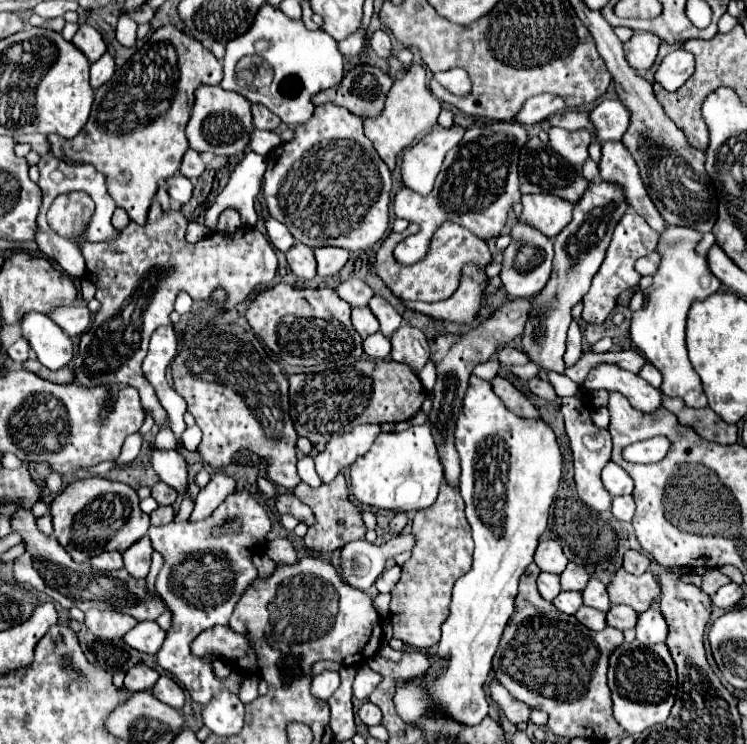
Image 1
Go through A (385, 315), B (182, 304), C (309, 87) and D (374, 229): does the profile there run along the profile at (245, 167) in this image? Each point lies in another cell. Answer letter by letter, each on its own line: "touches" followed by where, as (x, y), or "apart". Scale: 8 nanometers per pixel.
A: apart
B: apart
C: apart
D: touches (263, 174)

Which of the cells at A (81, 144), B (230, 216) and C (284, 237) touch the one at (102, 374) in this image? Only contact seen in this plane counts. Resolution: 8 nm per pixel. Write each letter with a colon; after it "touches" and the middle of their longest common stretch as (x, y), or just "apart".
A: touches (146, 219)
B: touches (226, 233)
C: touches (272, 245)

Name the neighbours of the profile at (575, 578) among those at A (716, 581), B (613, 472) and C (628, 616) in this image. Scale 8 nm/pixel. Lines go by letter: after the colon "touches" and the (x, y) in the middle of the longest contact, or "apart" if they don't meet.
A: apart
B: apart
C: apart

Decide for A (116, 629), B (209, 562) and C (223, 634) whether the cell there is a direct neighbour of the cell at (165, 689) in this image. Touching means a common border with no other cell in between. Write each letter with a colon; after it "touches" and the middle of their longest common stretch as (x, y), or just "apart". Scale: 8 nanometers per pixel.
A: apart
B: touches (178, 683)
C: apart

